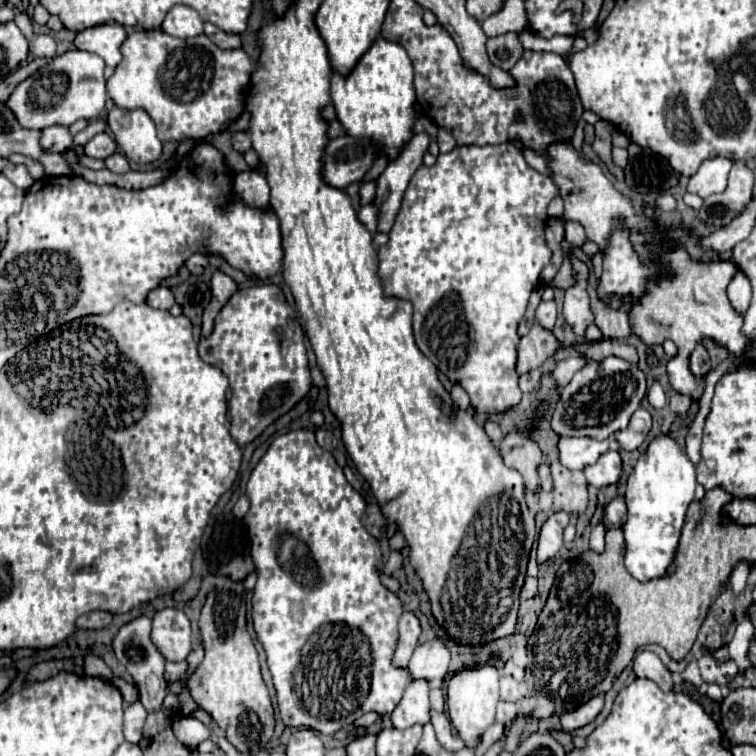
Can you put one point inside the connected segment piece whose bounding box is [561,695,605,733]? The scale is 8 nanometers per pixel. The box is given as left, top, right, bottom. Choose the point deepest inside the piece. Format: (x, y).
(586, 713)

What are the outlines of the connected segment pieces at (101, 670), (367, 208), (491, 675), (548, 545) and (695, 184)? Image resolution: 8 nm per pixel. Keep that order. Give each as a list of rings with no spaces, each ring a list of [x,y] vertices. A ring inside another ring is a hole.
[[[87,655],[85,657],[85,675],[91,675],[91,677],[101,677],[105,681],[111,681],[113,673],[111,669],[105,665],[105,661],[101,657],[95,657],[95,655]]]
[[[373,203],[361,206],[360,209],[357,213],[359,221],[369,229],[371,235],[377,233],[377,211],[375,211]]]
[[[485,665],[485,667],[463,669],[449,679],[449,685],[447,685],[449,719],[451,719],[451,725],[457,729],[457,735],[471,749],[477,747],[483,733],[497,721],[495,709],[499,703],[499,677],[501,677],[501,673],[497,667]]]
[[[565,511],[549,515],[539,533],[539,547],[537,547],[539,563],[547,563],[559,555],[563,547],[563,529],[567,525],[569,525],[569,515]]]
[[[713,157],[707,159],[699,171],[689,179],[687,191],[695,193],[699,197],[709,197],[713,193],[721,193],[727,187],[727,175],[731,169],[733,161],[725,159],[725,157]]]

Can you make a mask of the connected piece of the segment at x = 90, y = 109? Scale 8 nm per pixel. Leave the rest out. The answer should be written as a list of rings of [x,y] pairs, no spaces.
[[[67,51],[57,55],[53,63],[49,63],[39,73],[31,75],[23,83],[17,85],[7,105],[17,115],[19,123],[27,129],[45,129],[51,125],[69,127],[79,119],[97,119],[105,109],[107,89],[105,89],[105,61],[99,55],[87,51]]]

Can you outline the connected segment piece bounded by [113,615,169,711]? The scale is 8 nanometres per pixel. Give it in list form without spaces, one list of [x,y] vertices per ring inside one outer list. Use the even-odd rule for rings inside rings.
[[[145,615],[137,617],[119,629],[119,633],[113,639],[113,649],[115,649],[117,659],[125,665],[125,669],[133,677],[139,689],[139,701],[143,703],[143,707],[147,711],[157,711],[161,709],[161,703],[169,691],[169,683],[165,679],[165,659],[159,653],[159,649],[151,643],[149,633],[151,633],[151,619]]]

